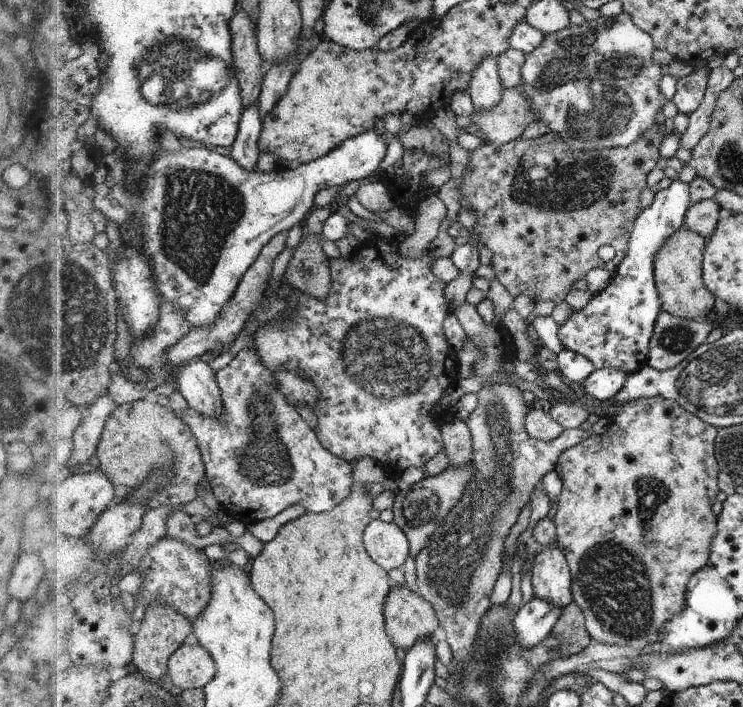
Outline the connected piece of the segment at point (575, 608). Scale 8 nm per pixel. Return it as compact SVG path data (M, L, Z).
M574 601L563 608L563 614L551 634L559 640L560 644L577 642L583 647L587 647L591 639L585 627L584 613Z

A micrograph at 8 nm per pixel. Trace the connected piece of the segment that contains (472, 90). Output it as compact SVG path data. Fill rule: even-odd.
M486 57L475 70L467 91L476 111L489 111L499 104L503 97L503 87L497 59Z

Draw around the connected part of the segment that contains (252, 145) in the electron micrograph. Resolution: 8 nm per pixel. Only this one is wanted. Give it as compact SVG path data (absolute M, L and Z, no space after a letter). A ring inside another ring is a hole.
M260 104L246 109L241 131L238 140L232 146L231 155L249 171L258 170L264 127Z

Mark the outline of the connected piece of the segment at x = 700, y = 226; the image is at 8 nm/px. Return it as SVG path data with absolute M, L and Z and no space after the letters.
M714 198L701 200L687 210L684 226L700 233L707 239L714 232L722 213L721 207Z

